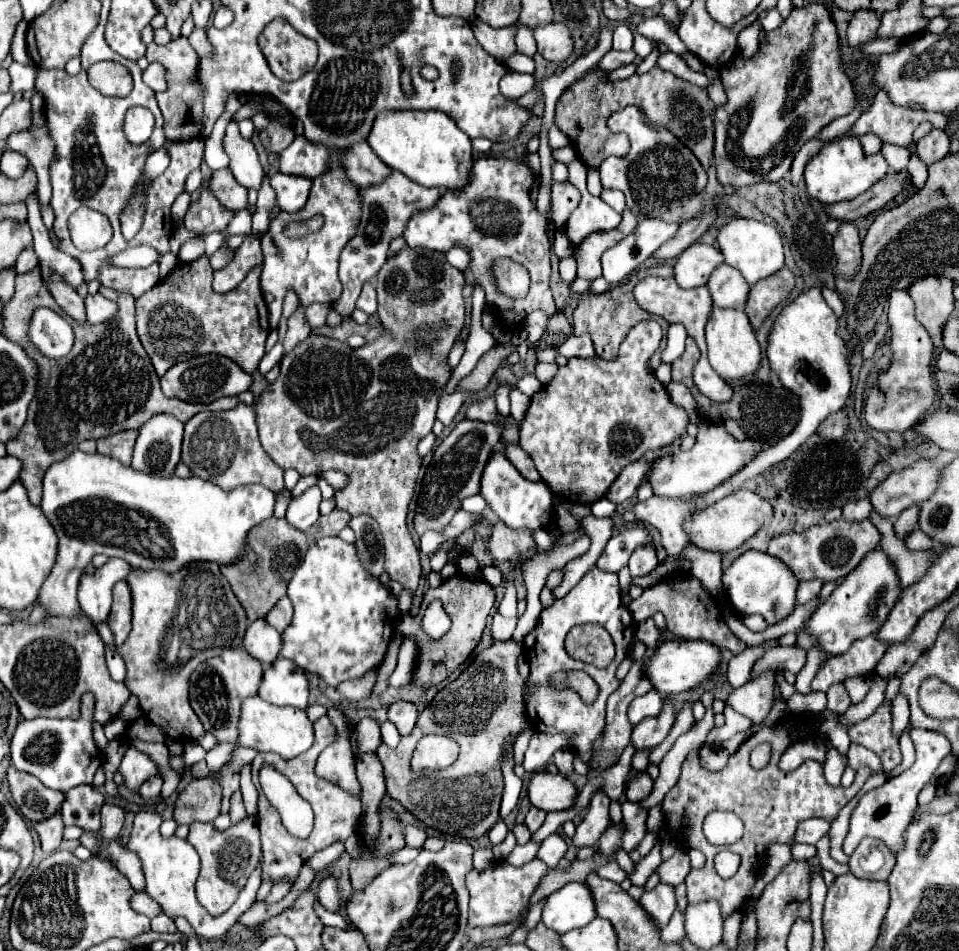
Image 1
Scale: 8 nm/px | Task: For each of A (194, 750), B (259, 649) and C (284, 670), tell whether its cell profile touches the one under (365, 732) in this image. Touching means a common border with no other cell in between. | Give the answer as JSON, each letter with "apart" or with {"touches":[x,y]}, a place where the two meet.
{"A":"apart","B":"apart","C":"apart"}

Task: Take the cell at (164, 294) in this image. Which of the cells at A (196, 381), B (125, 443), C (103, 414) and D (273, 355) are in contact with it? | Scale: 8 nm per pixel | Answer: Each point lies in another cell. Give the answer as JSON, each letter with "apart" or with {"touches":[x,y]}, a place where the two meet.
{"A":{"touches":[206,354]},"B":"apart","C":{"touches":[141,341]},"D":{"touches":[260,361]}}

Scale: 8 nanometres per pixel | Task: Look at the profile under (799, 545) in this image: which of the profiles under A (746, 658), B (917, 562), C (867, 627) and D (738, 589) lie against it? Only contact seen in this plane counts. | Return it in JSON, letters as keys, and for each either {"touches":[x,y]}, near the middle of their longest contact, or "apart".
{"A":"apart","B":{"touches":[877,529]},"C":{"touches":[859,563]},"D":{"touches":[784,563]}}

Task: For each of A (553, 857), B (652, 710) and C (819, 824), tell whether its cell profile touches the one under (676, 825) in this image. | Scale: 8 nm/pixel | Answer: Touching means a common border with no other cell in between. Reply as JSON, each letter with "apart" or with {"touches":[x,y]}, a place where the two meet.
{"A":"apart","B":"apart","C":{"touches":[807,819]}}

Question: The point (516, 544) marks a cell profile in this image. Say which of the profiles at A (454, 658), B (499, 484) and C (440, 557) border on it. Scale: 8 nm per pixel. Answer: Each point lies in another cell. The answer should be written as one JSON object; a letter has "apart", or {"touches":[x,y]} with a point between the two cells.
{"A":"apart","B":{"touches":[514,528]},"C":"apart"}

